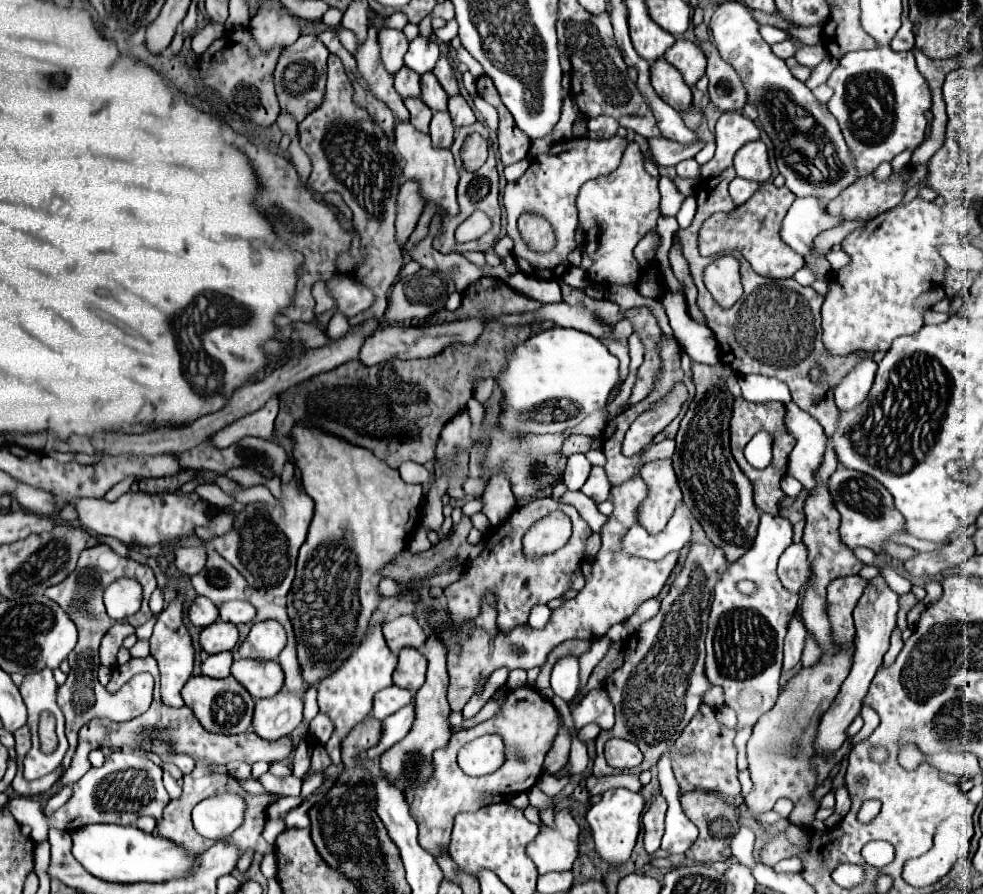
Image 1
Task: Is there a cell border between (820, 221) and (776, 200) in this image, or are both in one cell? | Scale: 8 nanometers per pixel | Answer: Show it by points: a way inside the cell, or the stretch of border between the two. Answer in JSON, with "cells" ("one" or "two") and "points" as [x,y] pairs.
{"cells":"two","points":[[796,197],[791,206],[789,206],[787,215],[783,220],[782,228],[780,229],[780,239],[783,239],[797,254],[805,256]]}

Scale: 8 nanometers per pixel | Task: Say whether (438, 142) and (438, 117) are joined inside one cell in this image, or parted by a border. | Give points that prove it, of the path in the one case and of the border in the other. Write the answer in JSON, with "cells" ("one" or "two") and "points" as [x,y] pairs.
{"cells":"one","points":[[436,140]]}

